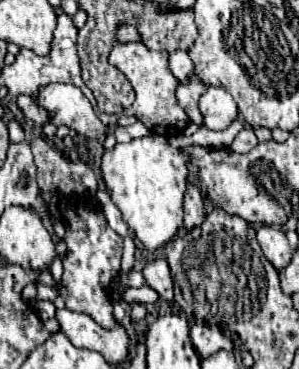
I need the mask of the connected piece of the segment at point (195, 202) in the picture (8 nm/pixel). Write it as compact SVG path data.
M189 184L187 192L185 192L183 210L185 210L183 226L187 230L193 230L195 226L201 226L203 224L203 220L205 220L205 208L203 208L203 200L201 200L199 190L193 184Z

